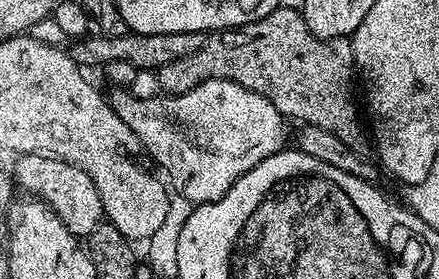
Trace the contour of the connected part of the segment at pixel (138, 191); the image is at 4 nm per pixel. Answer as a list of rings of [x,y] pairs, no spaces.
[[[127,151],[109,153],[105,161],[97,161],[97,177],[93,177],[93,173],[87,175],[95,183],[106,220],[130,241],[145,241],[161,227],[167,216],[171,195],[163,181],[161,183],[155,176],[141,169],[130,157]]]

